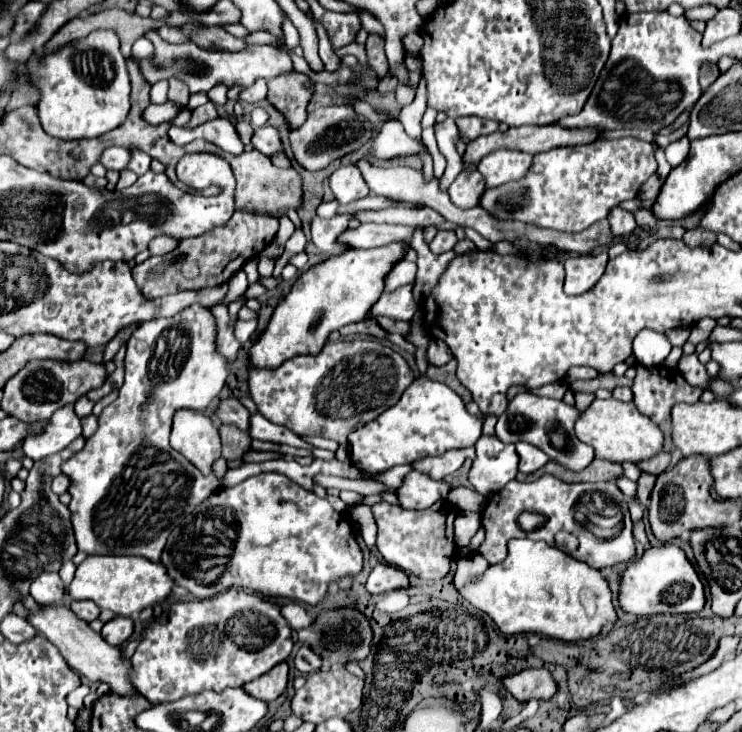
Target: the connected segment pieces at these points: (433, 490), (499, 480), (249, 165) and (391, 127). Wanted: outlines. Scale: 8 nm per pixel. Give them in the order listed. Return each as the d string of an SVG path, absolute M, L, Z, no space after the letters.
M411 471L405 477L403 485L397 489L397 499L405 509L425 509L437 501L445 501L449 491L451 485L447 481L435 481L429 475Z
M481 435L475 443L477 455L469 469L469 483L481 495L501 491L517 475L517 453L495 435Z
M219 151L231 165L235 179L237 179L237 191L235 191L235 205L237 209L249 209L253 213L267 211L271 215L285 213L287 209L299 209L301 203L301 177L295 169L279 169L271 163L271 159L263 153L251 151L241 155L231 155L225 151Z
M395 119L385 123L371 139L369 157L375 159L393 159L393 157L421 157L427 151L421 139L413 139L405 133L403 125Z

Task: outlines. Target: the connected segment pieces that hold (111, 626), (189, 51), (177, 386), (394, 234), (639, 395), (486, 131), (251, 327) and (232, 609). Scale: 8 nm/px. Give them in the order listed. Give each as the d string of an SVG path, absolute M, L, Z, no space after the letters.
M115 617L107 621L101 629L101 637L109 645L123 645L133 633L133 621L129 617Z
M149 31L145 35L147 39L153 41L155 45L155 53L153 59L137 59L141 75L145 81L149 81L149 85L155 85L159 81L169 81L173 77L177 77L179 81L183 81L189 87L189 93L207 93L209 89L213 89L215 85L227 85L229 89L235 85L241 87L249 87L253 85L255 79L263 77L263 79L273 79L281 73L289 73L293 71L293 63L289 59L289 55L285 51L281 53L273 53L273 47L261 45L261 47L247 47L241 51L209 51L209 49L201 49L195 43L167 43L159 37L157 31Z
M191 305L173 317L145 321L131 333L125 355L125 383L119 389L117 401L105 407L103 413L97 417L99 427L87 439L85 447L61 465L63 475L67 475L71 481L67 489L71 501L67 507L71 511L71 523L79 551L85 551L87 555L141 555L149 561L159 561L167 535L171 533L173 519L179 517L179 511L181 515L185 515L193 511L201 501L205 501L205 497L209 497L213 491L233 487L261 471L283 473L297 485L301 485L305 491L313 491L313 475L317 473L339 477L351 475L351 479L361 479L361 473L357 473L351 463L341 463L337 459L315 459L307 467L301 467L293 459L243 463L241 467L227 469L225 477L217 477L215 473L203 475L201 471L197 471L189 461L185 461L185 457L181 457L181 453L177 453L169 445L171 417L177 409L183 407L205 411L207 405L223 389L227 375L227 359L217 351L215 317L209 309L201 305Z
M361 223L355 229L345 229L337 237L337 243L349 245L349 247L357 247L357 249L371 249L371 247L389 245L393 241L409 243L411 235L413 235L413 227L405 227L405 225Z
M635 365L635 379L633 379L633 403L639 409L639 413L647 415L653 423L657 423L661 427L661 431L665 433L665 445L663 451L671 451L673 443L669 441L669 409L675 403L695 403L699 401L703 389L701 387L693 387L689 385L681 373L677 369L665 369L665 367L643 367L643 365Z
M459 117L457 127L459 127L461 139L465 139L465 141L473 141L477 137L491 135L491 133L497 131L495 121L485 121L481 117Z
M253 319L253 321L237 321L237 325L235 325L235 337L241 341L241 343L245 343L253 333L255 333L255 329L257 329L257 321Z
M229 587L211 599L173 603L165 625L147 623L131 657L129 681L149 703L177 701L207 689L243 687L287 661L291 649L291 627L281 615L281 607L241 587Z

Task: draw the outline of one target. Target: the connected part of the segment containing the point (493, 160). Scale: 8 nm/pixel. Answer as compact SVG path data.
M493 151L477 163L477 171L483 175L487 187L497 187L521 179L531 167L531 157L523 151Z

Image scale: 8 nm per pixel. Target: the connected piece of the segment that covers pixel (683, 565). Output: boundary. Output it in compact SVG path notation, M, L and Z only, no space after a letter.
M675 543L645 547L639 559L627 563L619 579L619 609L631 615L655 613L697 613L705 605L703 583L693 565L687 561L683 549Z

